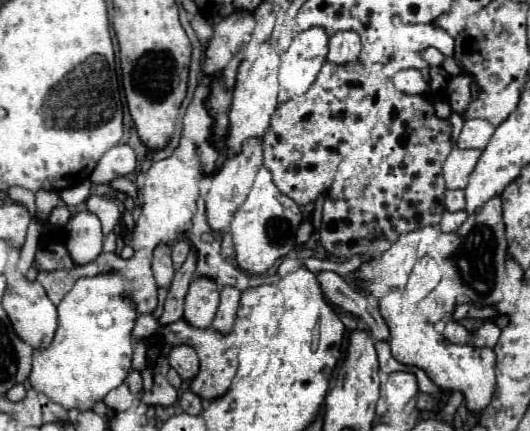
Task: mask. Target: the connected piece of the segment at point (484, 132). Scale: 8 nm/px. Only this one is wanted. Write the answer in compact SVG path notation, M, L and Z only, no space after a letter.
M469 119L463 123L461 135L457 139L457 147L461 149L485 149L493 135L495 127L485 119Z

